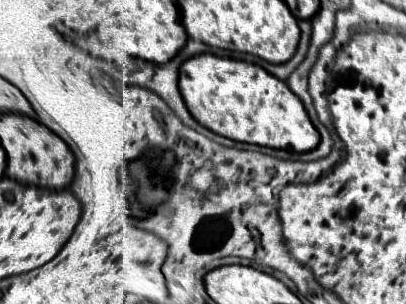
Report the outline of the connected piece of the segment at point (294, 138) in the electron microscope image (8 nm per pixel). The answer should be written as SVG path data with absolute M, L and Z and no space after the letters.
M196 55L180 69L180 93L192 117L206 129L232 141L304 153L320 143L302 101L284 81L260 65L216 55Z

